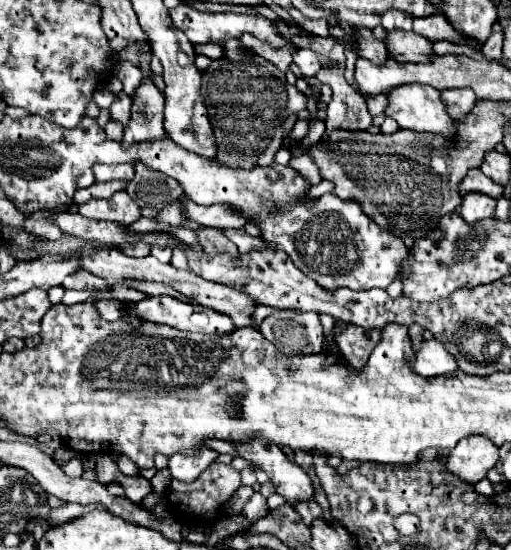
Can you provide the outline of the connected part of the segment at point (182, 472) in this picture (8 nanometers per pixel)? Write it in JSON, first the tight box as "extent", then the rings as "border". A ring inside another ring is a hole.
{"extent":[169,447,219,481],"border":[[[201,447],[199,453],[195,455],[183,455],[183,453],[175,453],[171,459],[169,459],[169,471],[175,479],[179,481],[195,481],[197,475],[215,461],[219,453],[209,449],[209,447]]]}

